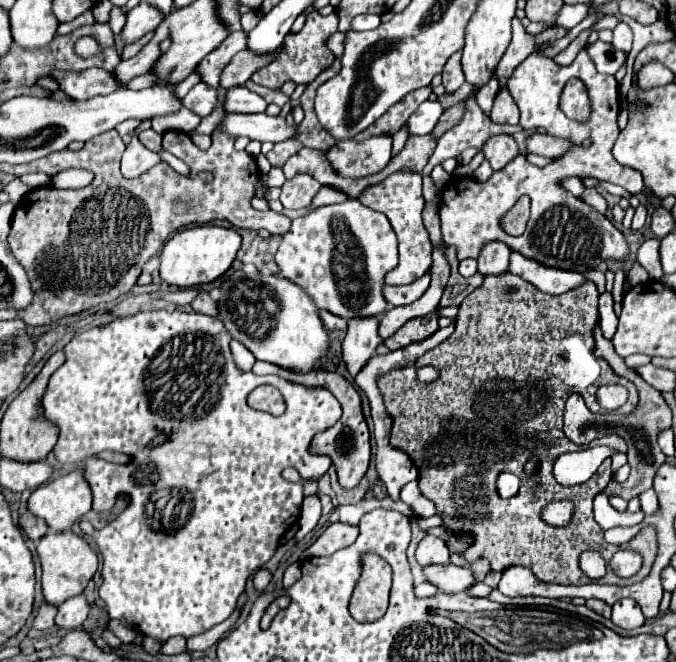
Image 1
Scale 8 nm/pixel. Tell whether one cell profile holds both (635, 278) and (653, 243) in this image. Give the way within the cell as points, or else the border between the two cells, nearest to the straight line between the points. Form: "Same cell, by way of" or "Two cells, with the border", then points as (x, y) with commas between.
Two cells, with the border (636, 261), (638, 261), (644, 267), (644, 270), (648, 272), (649, 279)

